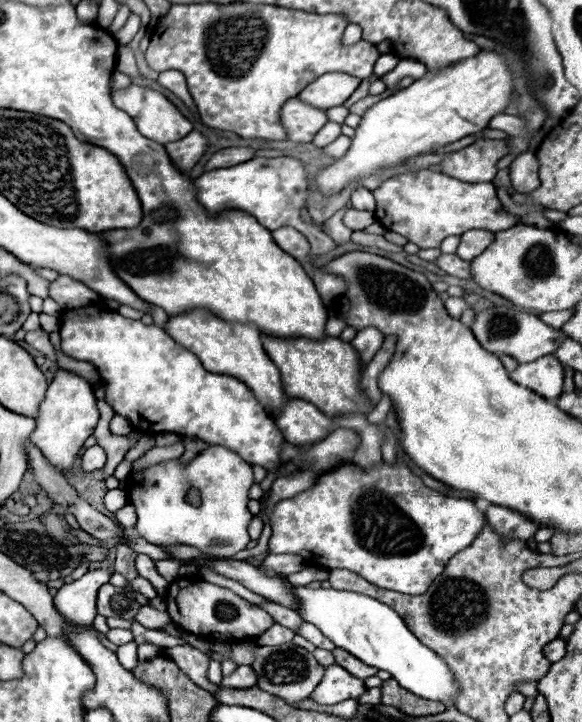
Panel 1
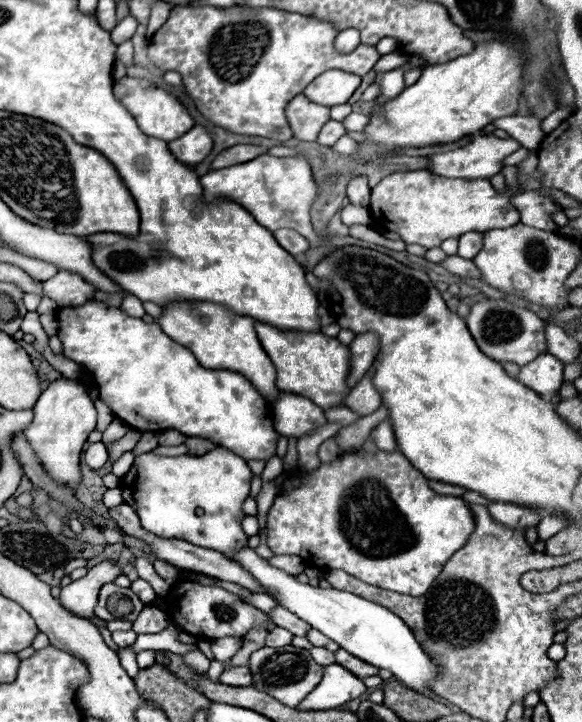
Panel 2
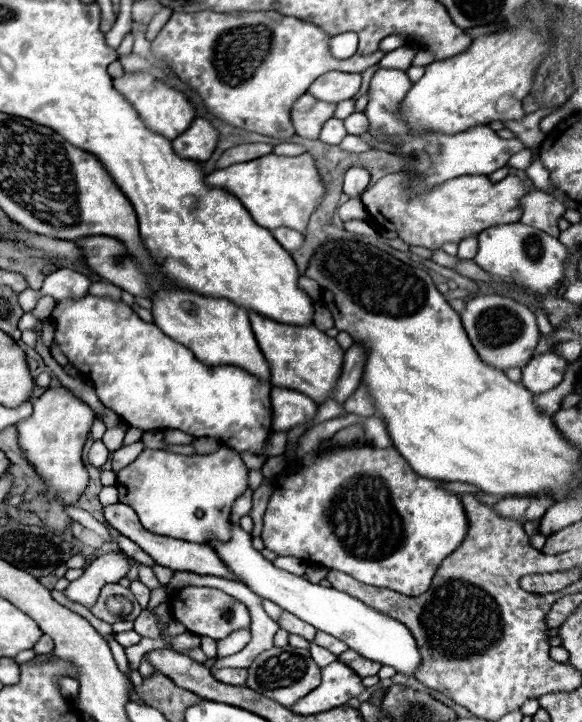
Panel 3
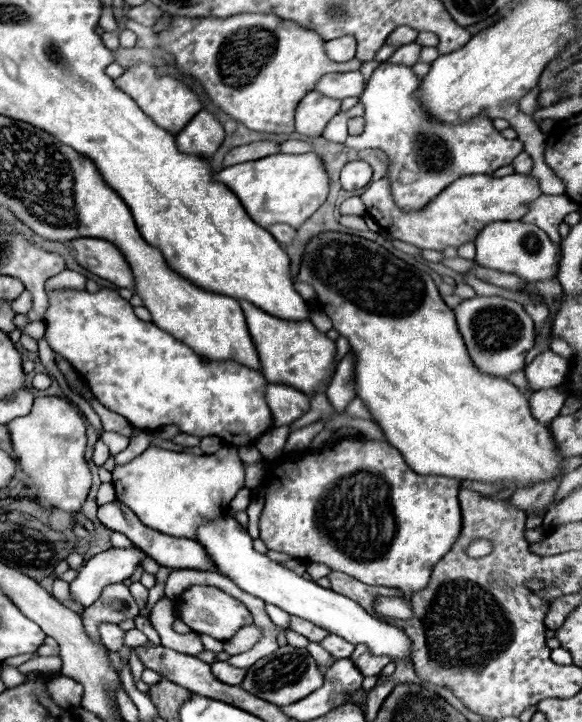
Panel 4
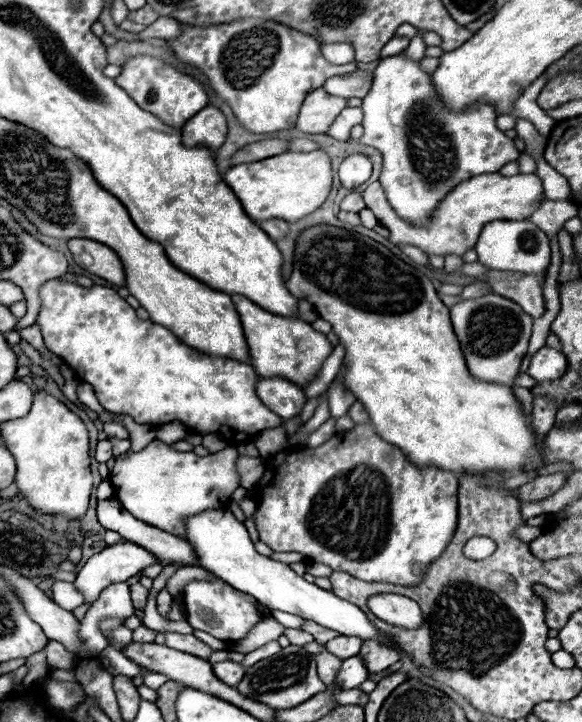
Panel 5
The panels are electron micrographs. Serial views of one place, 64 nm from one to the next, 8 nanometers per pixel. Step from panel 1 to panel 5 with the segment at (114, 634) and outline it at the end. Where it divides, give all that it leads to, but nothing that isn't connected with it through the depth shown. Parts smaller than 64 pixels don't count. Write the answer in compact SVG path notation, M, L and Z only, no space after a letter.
M140 626L140 628L134 630L132 640L136 640L136 642L154 642L156 640L156 634L158 634L156 630L146 628L146 626Z

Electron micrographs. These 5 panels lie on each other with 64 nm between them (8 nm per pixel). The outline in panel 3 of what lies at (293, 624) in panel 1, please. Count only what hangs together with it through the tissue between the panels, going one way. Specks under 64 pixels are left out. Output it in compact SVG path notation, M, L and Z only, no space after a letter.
M282 612L282 618L280 618L278 624L280 624L280 628L288 630L290 634L298 634L298 636L302 636L306 640L314 640L316 632L318 632L318 630L314 630L314 626L302 622L300 618L296 618L294 614L288 614L288 612Z

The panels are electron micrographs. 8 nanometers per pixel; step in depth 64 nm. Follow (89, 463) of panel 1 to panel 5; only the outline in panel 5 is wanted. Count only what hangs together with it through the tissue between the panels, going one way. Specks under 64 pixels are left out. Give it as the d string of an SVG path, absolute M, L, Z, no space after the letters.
M100 440L96 446L96 460L98 462L108 462L112 458L112 442L110 440Z

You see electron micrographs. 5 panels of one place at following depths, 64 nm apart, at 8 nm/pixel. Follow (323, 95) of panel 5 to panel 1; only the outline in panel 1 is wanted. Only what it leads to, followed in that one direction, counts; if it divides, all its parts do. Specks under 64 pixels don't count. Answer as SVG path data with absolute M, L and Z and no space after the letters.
M290 98L282 106L282 124L292 142L312 142L324 122L328 122L326 110L308 106L300 98Z

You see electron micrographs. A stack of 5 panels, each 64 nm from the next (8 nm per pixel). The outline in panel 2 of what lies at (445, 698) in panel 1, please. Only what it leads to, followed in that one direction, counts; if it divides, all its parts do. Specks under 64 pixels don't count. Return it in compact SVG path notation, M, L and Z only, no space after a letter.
M248 544L242 546L242 550L234 550L232 554L226 554L232 562L240 564L244 570L248 570L256 582L264 588L268 596L272 596L280 606L296 614L300 620L308 622L312 628L320 630L328 638L340 644L340 648L352 652L360 660L390 670L400 682L404 682L414 692L426 692L428 682L436 676L436 666L432 666L432 660L420 644L416 642L412 630L390 610L384 610L384 606L376 606L374 602L368 602L356 594L348 594L336 588L320 588L300 582L296 576L274 568L268 564L268 560L260 558Z

